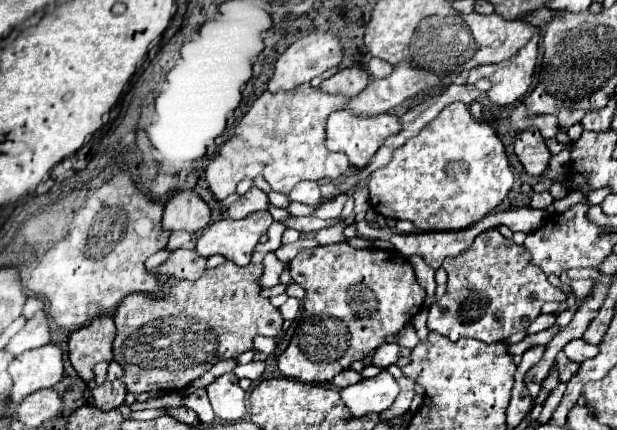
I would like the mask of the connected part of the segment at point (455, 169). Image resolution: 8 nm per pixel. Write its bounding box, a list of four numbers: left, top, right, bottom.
[369,102,513,232]

